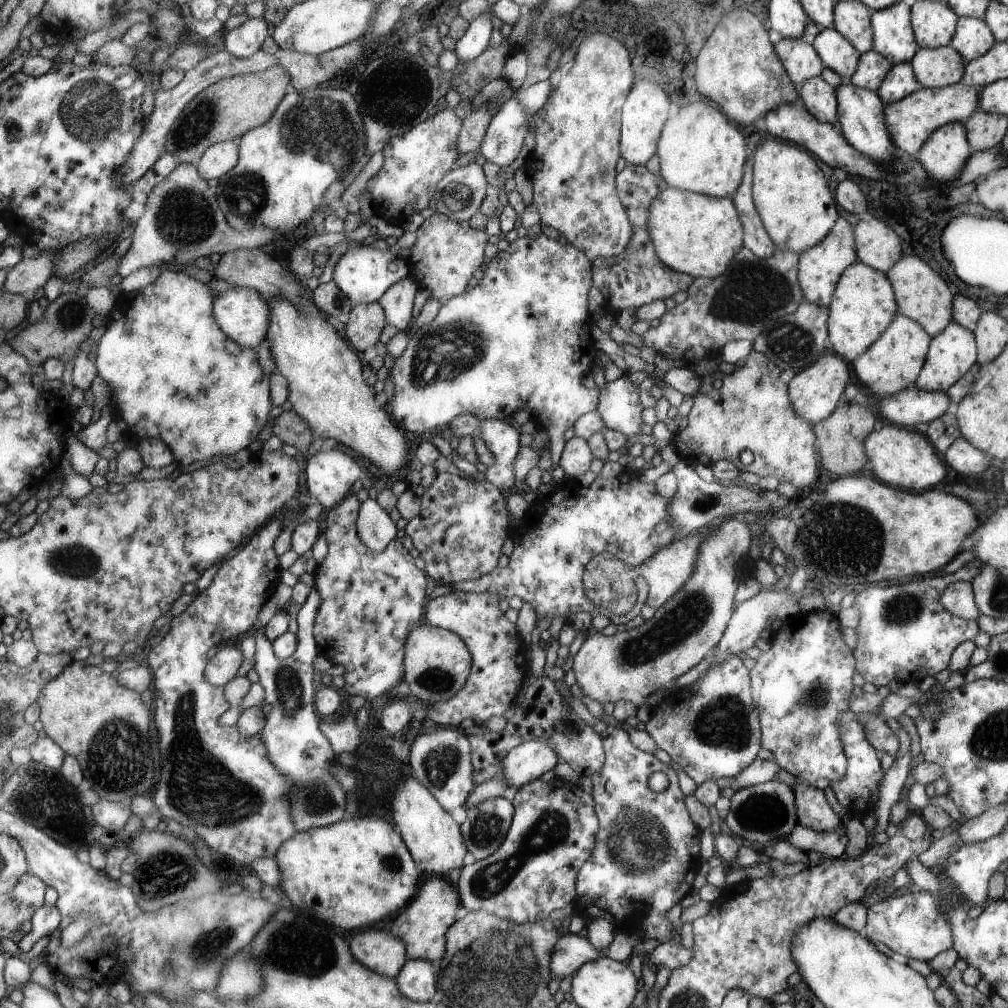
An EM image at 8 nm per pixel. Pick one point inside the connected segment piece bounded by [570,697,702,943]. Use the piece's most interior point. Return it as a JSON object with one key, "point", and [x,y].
{"point":[647,863]}

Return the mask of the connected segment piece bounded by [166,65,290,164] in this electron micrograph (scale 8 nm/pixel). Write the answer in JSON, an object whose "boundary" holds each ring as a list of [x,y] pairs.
{"boundary":[[[274,65],[262,72],[237,74],[208,86],[178,115],[166,137],[166,153],[175,156],[179,163],[197,164],[213,144],[243,137],[249,130],[266,124],[283,100],[288,82],[288,71]]]}

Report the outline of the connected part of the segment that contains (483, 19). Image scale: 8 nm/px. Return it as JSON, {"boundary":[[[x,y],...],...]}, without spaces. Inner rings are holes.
{"boundary":[[[488,8],[484,14],[480,14],[472,24],[469,24],[465,35],[457,41],[454,52],[461,63],[466,64],[478,58],[488,48],[494,26],[492,18],[494,18],[493,10]]]}

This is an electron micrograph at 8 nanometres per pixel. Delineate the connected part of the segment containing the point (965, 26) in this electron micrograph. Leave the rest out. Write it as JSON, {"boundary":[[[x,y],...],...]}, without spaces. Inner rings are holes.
{"boundary":[[[959,17],[958,28],[950,45],[969,63],[986,54],[996,44],[991,27],[983,19]]]}

